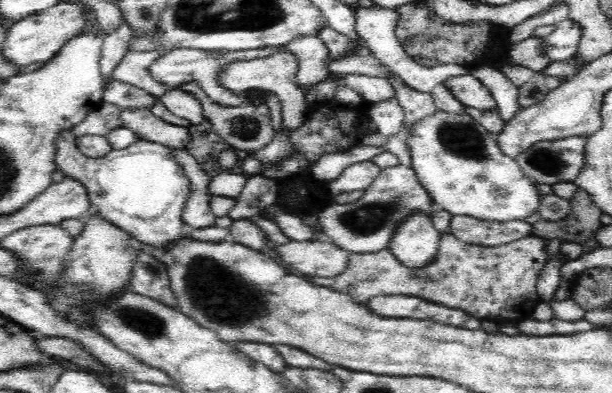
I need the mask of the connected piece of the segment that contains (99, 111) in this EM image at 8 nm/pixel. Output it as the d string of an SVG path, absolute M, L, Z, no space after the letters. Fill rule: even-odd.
M102 101L101 104L87 116L73 126L77 136L84 134L96 134L107 136L109 132L121 128L119 120L119 107L109 102Z

